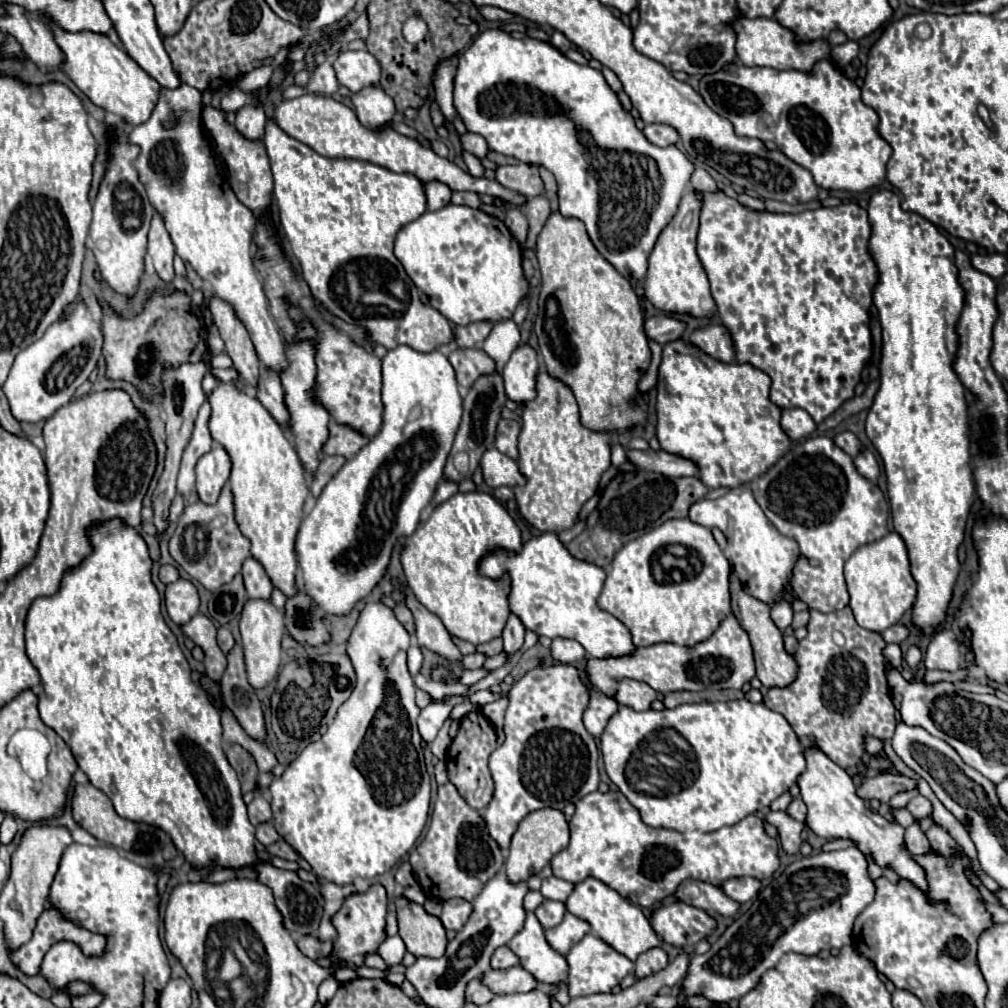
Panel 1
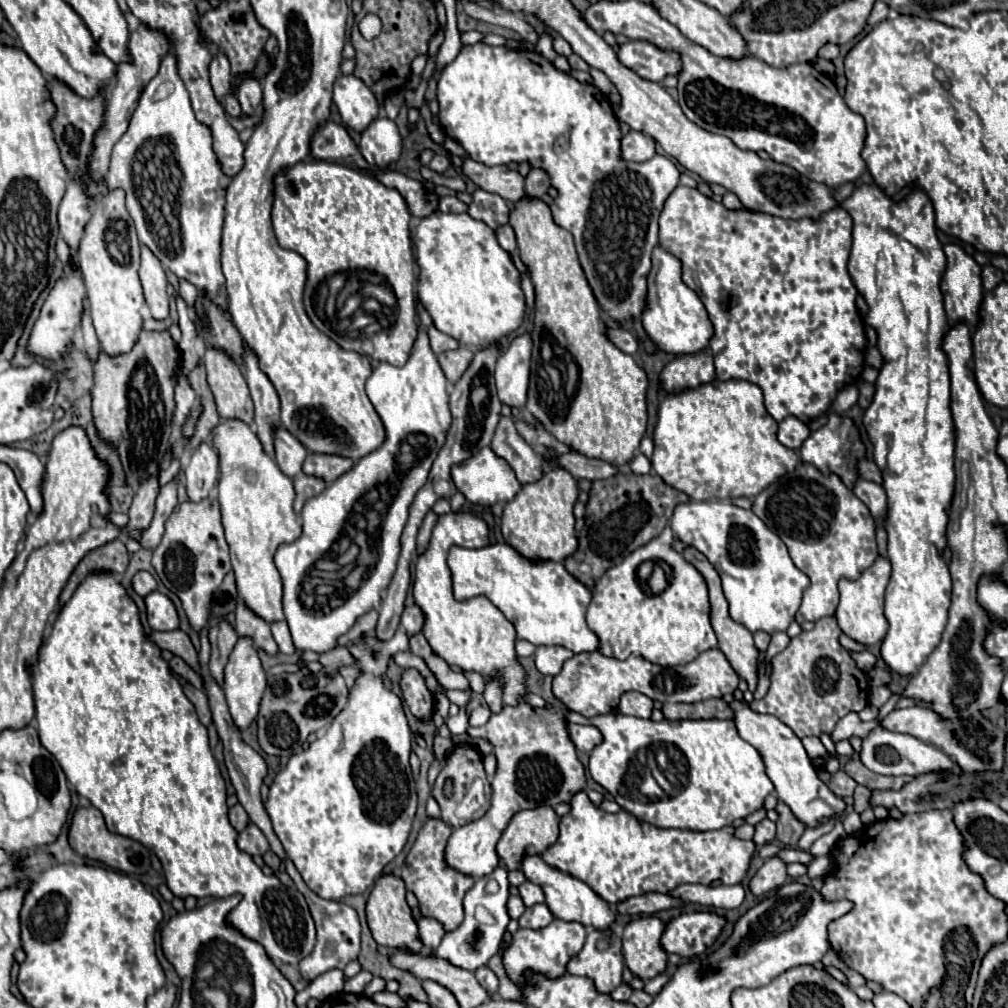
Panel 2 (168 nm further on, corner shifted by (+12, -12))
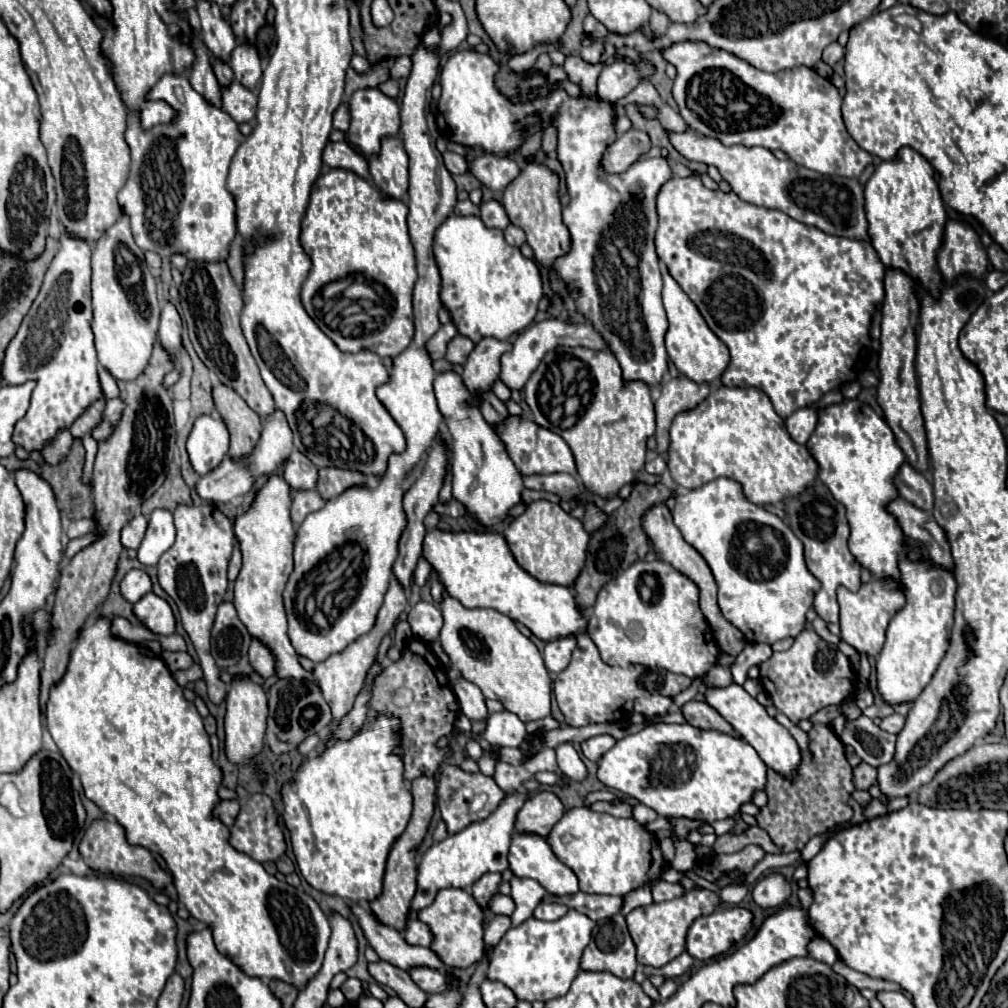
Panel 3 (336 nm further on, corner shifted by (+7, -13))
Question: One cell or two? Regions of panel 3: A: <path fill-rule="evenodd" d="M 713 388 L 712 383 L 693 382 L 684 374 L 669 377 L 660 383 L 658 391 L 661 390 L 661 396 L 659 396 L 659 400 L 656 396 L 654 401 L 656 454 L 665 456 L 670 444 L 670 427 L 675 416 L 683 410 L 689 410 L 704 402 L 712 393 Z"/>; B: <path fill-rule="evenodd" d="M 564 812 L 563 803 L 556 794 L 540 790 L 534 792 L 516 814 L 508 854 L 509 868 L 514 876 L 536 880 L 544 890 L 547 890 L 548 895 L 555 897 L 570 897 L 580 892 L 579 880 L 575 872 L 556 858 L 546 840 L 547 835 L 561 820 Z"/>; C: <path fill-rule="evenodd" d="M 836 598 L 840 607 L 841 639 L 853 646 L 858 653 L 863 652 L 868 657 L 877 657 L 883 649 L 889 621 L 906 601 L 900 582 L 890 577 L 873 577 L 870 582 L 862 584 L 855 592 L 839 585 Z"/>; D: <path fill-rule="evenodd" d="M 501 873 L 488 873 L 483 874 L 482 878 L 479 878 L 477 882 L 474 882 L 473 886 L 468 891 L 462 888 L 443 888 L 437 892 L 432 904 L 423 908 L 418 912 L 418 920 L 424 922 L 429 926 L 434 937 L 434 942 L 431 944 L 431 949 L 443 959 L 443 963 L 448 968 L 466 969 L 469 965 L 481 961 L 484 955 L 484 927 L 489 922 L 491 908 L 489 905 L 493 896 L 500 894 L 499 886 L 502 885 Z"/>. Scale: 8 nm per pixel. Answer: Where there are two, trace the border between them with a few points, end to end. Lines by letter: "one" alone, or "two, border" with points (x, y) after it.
A: one
B: two, border (514, 831), (519, 833), (535, 833), (545, 839)
C: one
D: two, border (469, 890), (474, 901), (482, 911), (484, 925)

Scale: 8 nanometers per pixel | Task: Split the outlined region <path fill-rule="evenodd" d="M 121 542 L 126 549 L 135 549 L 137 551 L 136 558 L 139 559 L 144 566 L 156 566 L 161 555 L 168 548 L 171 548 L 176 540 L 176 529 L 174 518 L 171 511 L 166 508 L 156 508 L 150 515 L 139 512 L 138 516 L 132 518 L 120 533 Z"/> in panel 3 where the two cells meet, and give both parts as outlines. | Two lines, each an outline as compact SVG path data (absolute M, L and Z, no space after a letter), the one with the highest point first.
M156 508L149 515L149 527L139 545L136 558L144 566L156 566L161 555L171 548L176 540L176 529L171 511Z
M139 512L138 516L132 518L121 530L120 539L124 548L138 550L148 527L149 515Z

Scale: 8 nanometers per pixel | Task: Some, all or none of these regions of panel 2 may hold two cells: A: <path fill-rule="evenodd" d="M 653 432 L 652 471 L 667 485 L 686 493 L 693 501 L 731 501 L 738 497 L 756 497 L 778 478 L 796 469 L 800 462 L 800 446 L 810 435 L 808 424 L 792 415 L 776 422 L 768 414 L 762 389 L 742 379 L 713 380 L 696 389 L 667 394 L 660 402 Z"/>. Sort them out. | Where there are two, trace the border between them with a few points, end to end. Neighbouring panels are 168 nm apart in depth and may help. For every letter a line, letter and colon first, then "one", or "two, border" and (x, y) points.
A: two, border (778, 422), (776, 437), (784, 445), (797, 451)

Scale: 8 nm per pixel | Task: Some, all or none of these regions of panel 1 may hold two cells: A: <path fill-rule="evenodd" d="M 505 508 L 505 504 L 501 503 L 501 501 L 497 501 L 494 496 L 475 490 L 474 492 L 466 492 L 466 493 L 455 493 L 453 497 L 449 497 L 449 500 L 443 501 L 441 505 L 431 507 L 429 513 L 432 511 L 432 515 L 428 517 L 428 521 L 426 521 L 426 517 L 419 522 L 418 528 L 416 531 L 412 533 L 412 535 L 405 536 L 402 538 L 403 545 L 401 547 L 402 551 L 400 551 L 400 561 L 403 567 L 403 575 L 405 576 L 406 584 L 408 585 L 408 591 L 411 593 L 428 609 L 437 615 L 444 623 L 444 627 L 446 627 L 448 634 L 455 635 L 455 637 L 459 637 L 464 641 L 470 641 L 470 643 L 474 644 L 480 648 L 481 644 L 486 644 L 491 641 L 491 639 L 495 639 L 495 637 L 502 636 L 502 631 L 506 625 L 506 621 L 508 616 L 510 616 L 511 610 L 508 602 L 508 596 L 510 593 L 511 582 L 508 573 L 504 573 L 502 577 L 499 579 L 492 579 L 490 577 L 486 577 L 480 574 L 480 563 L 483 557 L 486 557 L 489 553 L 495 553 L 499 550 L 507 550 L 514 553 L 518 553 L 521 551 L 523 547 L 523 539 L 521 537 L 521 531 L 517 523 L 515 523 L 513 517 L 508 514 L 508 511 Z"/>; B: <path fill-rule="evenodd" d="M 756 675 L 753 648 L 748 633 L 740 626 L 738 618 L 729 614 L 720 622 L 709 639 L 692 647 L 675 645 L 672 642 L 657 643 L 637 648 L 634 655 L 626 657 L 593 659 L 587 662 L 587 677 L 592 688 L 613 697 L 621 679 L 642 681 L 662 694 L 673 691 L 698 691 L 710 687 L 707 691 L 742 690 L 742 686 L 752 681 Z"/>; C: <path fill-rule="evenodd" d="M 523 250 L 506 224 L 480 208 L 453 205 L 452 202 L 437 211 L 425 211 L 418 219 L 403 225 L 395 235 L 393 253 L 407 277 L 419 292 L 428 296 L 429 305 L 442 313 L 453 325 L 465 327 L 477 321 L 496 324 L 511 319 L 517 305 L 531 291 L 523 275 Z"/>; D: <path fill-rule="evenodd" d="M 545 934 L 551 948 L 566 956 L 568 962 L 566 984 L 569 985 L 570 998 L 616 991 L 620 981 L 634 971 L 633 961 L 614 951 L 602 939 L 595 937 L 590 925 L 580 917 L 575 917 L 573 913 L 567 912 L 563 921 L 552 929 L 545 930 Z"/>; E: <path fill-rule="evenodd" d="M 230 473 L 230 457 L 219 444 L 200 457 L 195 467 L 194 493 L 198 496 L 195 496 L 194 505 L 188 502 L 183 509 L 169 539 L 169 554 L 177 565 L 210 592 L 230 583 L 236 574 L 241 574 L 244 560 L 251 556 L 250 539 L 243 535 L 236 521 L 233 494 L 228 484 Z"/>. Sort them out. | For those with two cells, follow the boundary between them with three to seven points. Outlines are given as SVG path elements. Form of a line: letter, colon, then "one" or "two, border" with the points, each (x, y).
A: one
B: one
C: one
D: two, border (590, 932), (576, 942), (567, 951), (566, 955)
E: two, border (227, 482), (221, 488), (219, 496), (213, 504), (205, 504), (196, 499)

